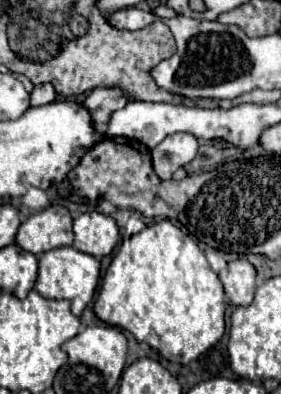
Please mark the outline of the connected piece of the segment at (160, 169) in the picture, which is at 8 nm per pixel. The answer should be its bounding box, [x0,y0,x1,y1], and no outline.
[151,132,197,180]

